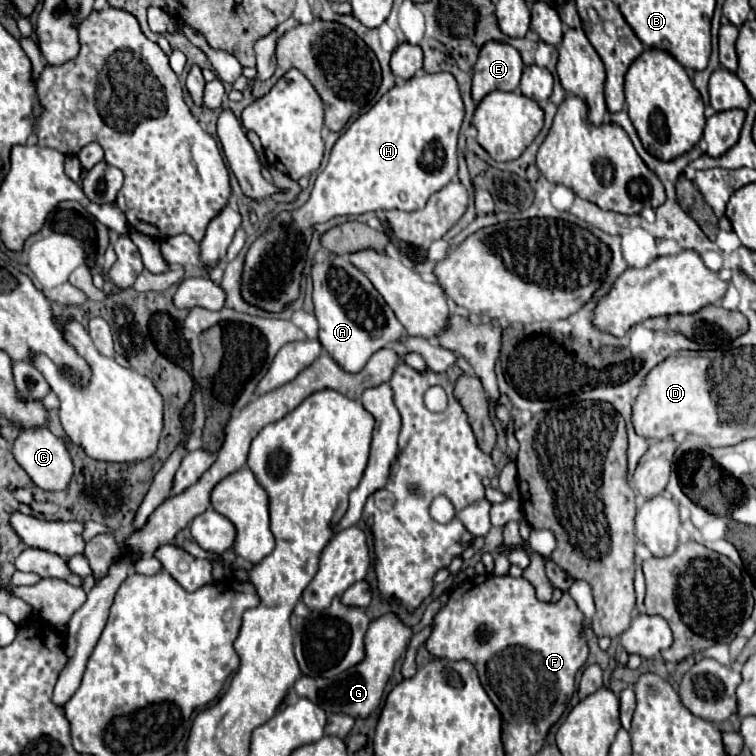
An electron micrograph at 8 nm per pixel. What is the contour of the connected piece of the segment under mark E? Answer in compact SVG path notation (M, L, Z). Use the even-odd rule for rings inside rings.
M490 40L480 50L472 78L472 98L480 102L492 90L516 92L520 84L524 62L520 52L510 44Z

